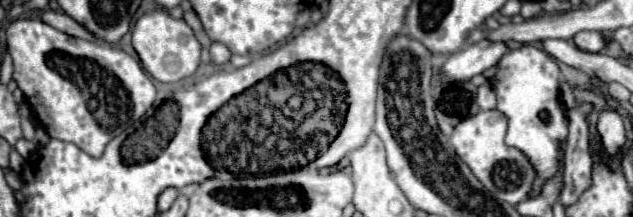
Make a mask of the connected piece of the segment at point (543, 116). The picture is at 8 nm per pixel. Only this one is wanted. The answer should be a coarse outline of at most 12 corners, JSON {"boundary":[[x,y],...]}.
{"boundary":[[542,49],[508,51],[492,79],[506,143],[558,169],[568,121],[560,69]]}

